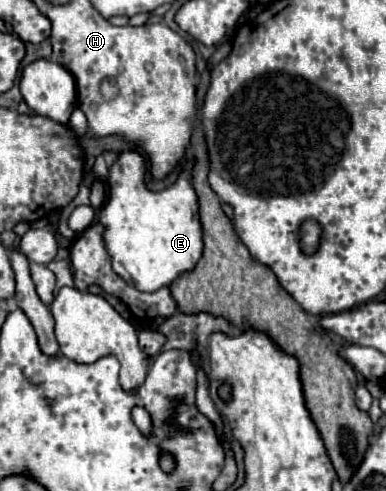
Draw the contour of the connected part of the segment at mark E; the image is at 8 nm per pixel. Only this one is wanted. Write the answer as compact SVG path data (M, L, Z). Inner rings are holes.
M139 151L121 153L109 171L109 177L107 177L109 199L99 213L99 221L105 227L103 239L111 255L113 271L121 279L125 279L129 285L137 287L139 291L157 291L161 287L169 287L181 273L193 271L193 267L201 259L201 251L203 251L201 223L197 219L197 195L193 187L189 187L189 167L193 167L193 163L187 163L179 179L171 187L159 193L145 189L145 169L147 167Z

